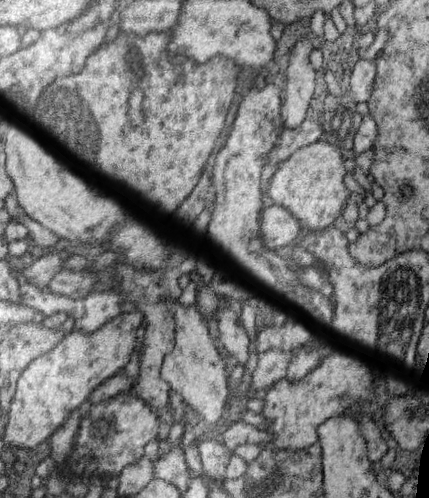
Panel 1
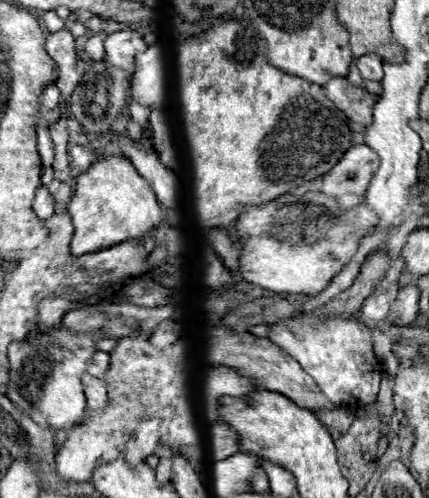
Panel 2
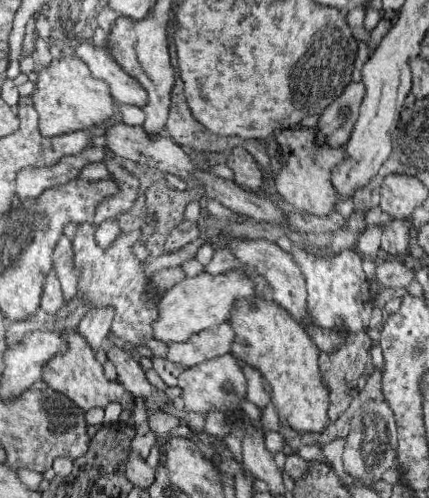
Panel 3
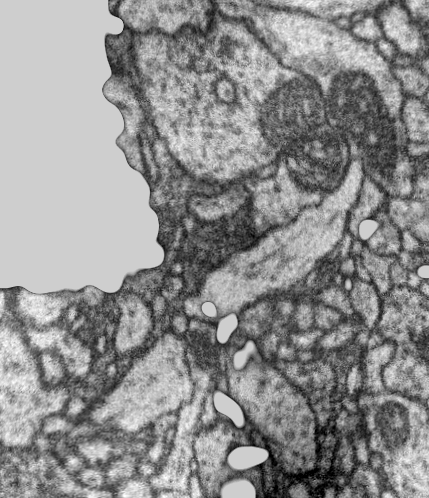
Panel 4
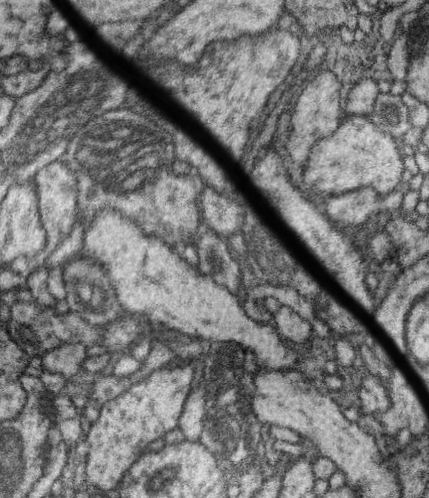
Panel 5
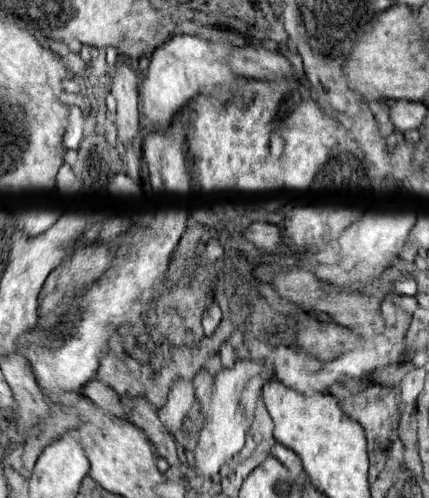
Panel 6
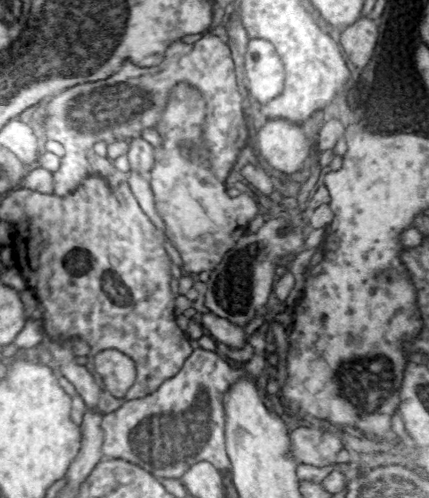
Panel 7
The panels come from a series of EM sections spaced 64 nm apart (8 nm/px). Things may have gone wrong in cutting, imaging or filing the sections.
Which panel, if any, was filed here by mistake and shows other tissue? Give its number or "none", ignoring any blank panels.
7

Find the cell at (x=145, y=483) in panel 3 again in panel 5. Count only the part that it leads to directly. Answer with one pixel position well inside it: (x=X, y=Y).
(x=296, y=495)

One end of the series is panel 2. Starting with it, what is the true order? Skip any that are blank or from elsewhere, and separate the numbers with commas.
2, 3, 6, 1, 4, 5

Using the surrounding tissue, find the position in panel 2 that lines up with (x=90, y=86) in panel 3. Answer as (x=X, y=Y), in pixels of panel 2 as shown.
(x=136, y=185)

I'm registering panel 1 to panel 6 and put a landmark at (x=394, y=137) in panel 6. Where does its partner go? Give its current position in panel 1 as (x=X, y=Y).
(x=9, y=61)

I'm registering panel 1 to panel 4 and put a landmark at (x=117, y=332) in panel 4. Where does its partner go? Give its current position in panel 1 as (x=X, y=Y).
(x=245, y=333)

